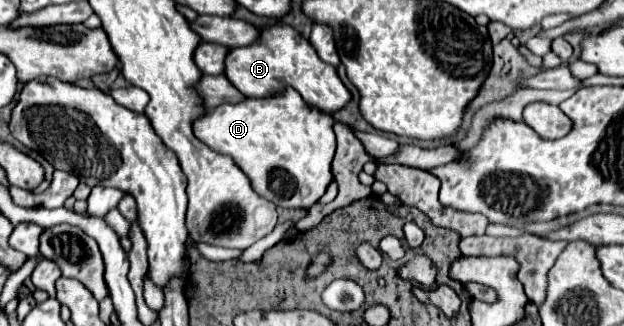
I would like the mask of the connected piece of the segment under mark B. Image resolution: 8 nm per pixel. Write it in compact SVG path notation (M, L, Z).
M285 24L263 28L261 40L253 46L233 48L225 64L225 76L247 98L275 96L281 94L287 86L293 86L309 106L329 116L339 112L351 100L351 92L337 76L337 70L319 58L317 50L309 44L309 40L301 38L291 26Z

